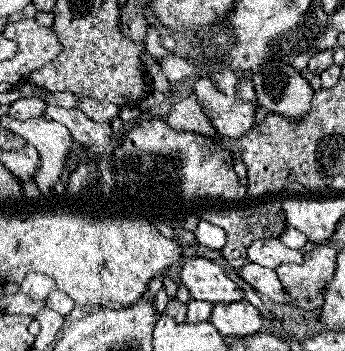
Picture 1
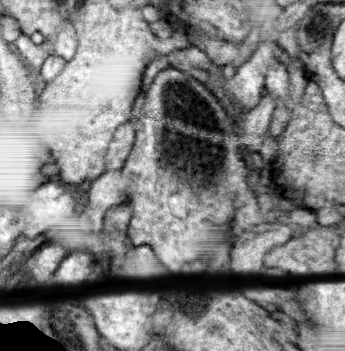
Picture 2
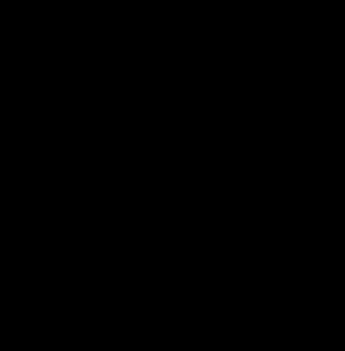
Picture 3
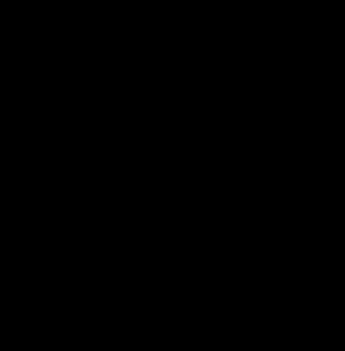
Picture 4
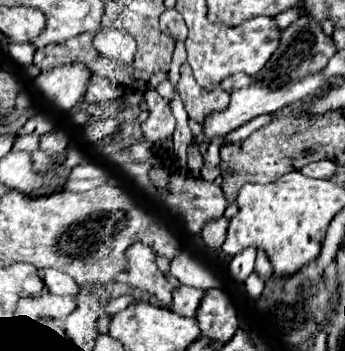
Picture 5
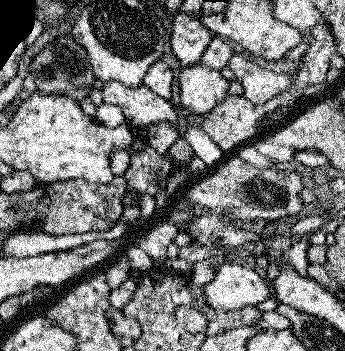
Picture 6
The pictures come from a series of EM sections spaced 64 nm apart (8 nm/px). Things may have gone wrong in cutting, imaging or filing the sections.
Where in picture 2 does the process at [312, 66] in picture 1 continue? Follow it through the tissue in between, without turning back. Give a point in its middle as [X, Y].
[291, 333]

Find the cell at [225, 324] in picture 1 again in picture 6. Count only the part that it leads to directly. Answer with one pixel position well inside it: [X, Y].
[189, 38]

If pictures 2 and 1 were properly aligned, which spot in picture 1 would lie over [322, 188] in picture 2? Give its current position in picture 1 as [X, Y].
[134, 57]

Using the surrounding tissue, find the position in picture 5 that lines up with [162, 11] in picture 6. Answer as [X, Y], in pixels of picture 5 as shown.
[242, 336]

